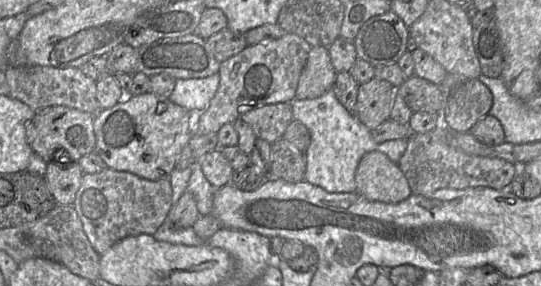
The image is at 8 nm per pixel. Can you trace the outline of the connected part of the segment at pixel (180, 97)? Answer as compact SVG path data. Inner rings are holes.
M218 73L204 78L177 79L168 99L191 111L194 121L196 115L208 107L218 89L219 82Z

